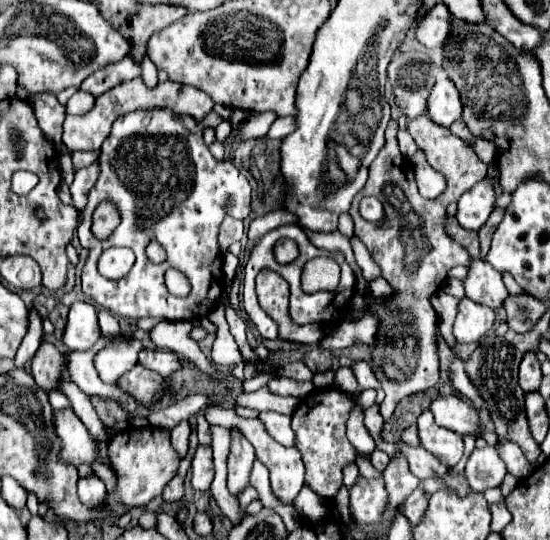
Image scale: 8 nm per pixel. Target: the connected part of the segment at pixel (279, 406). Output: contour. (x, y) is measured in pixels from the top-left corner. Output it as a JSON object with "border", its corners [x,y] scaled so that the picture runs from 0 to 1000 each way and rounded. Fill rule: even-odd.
{"border":[[[487,715],[465,722],[465,726],[455,726],[455,730],[436,730],[433,733],[433,752],[447,752],[447,756],[462,756],[469,763],[476,759],[498,759],[498,763],[509,763],[509,767],[531,767],[535,756],[542,748],[542,737],[531,737],[531,733],[502,733],[502,730],[491,730]]]}

